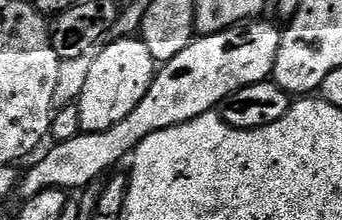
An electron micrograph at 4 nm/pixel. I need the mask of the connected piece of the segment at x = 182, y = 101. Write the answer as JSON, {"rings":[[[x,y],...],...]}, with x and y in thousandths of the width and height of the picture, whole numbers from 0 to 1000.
{"rings":[[[763,100],[690,105],[640,150],[567,173],[547,223],[535,223],[535,241],[468,291],[442,368],[442,405],[430,405],[430,441],[418,441],[418,459],[406,459],[406,477],[395,477],[386,514],[360,532],[348,568],[240,605],[208,623],[208,641],[158,645],[155,673],[76,795],[70,782],[56,832],[58,900],[88,905],[158,859],[211,877],[269,855],[272,827],[304,777],[327,782],[327,759],[351,723],[374,727],[389,682],[421,632],[442,623],[442,605],[535,568],[594,514],[643,491],[652,455],[675,441],[675,423],[722,386],[778,373],[798,336],[804,259],[822,218],[825,127],[807,100]]]}

